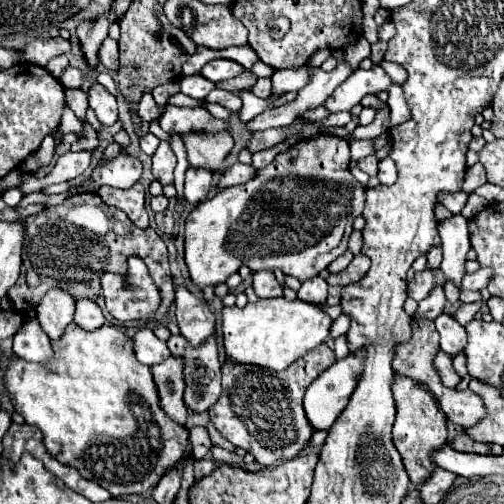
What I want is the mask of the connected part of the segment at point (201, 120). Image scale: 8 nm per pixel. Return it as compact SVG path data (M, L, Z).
M166 105L158 123L164 131L176 131L176 133L190 133L190 131L210 131L210 133L214 133L214 131L228 129L228 121L212 117L202 107Z

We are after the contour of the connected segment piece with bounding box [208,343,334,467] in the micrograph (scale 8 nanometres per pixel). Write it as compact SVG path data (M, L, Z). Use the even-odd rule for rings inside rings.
M326 343L310 349L284 371L270 371L254 365L232 365L226 361L222 365L222 395L208 413L210 421L234 447L242 447L252 453L254 459L266 467L292 459L306 447L314 433L302 409L304 391L332 363L334 351Z

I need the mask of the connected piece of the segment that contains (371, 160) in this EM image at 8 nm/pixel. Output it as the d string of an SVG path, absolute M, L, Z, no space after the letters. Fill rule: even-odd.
M370 155L370 157L366 157L366 159L362 159L362 161L358 161L358 165L360 165L360 169L364 171L364 173L368 173L370 177L374 177L376 175L376 171L378 171L378 157L376 155Z

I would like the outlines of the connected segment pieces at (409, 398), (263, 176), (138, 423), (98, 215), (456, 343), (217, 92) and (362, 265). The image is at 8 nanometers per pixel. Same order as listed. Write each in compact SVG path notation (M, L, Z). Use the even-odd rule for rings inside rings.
M396 373L392 391L394 391L394 399L396 399L396 421L394 421L394 429L392 429L392 441L402 457L404 469L406 469L412 485L420 485L434 471L434 463L430 461L430 455L436 451L436 447L446 445L446 437L448 437L446 415L442 415L442 409L438 407L434 395L426 387L422 387L420 383L416 383L414 379L410 379L406 375Z
M318 135L304 139L282 151L274 161L260 169L250 181L226 187L212 199L202 201L186 219L186 265L192 281L202 289L204 285L224 283L242 265L252 271L282 269L298 281L306 281L324 271L336 257L346 251L352 223L362 215L366 189L348 171L350 143L334 135Z
M70 323L64 335L52 341L52 349L54 355L46 363L30 363L12 353L4 387L14 411L20 413L28 425L36 425L42 431L46 449L60 463L70 463L84 479L102 485L112 497L142 495L156 487L162 475L184 457L188 431L160 409L152 373L146 365L136 361L132 339L114 325L84 331L76 323Z
M80 193L68 197L64 203L48 207L40 211L36 217L30 215L24 219L26 235L22 243L22 271L14 287L10 287L8 297L12 307L20 315L28 315L40 303L44 293L52 287L60 287L68 291L76 301L90 299L96 301L104 309L104 295L100 287L100 277L108 271L124 273L130 255L138 255L144 259L150 277L160 289L160 307L156 312L156 320L164 321L170 303L174 301L172 289L172 273L166 257L166 245L158 237L156 231L138 229L120 209L106 207L96 193ZM34 269L40 277L38 287L30 287L26 283L26 271Z
M442 313L436 321L436 331L440 333L440 347L444 353L448 355L458 355L458 353L464 353L466 349L466 331L462 325L458 325L458 321L448 315L448 313Z
M218 87L214 91L210 91L210 95L206 97L206 101L218 103L218 105L226 107L232 113L238 113L240 107L242 107L242 99L238 99L238 95L230 93L230 91L224 91L224 89L218 89Z
M356 255L354 261L344 271L340 271L336 275L328 275L326 281L328 281L328 285L342 285L344 287L344 285L360 281L368 273L368 269L370 269L370 259L366 255Z

